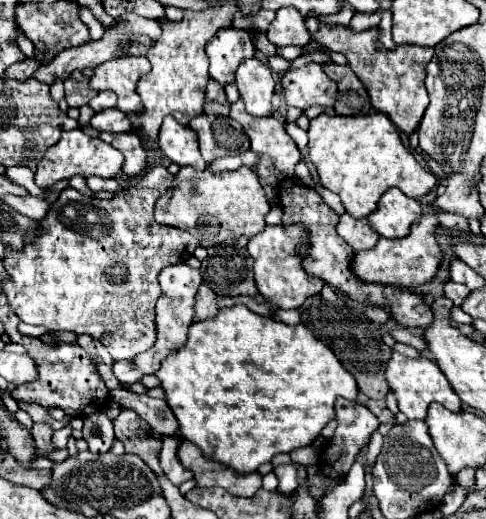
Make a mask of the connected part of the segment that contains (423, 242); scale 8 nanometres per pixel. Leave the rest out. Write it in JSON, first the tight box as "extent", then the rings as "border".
{"extent":[350,218,442,288],"border":[[[422,218],[412,224],[412,230],[402,240],[386,240],[380,238],[378,244],[370,250],[360,250],[352,256],[350,270],[356,278],[370,282],[370,284],[382,284],[382,286],[396,286],[396,288],[416,288],[436,274],[436,268],[440,264],[442,252],[438,248],[438,242],[434,238],[434,228],[438,220],[434,218]]]}

